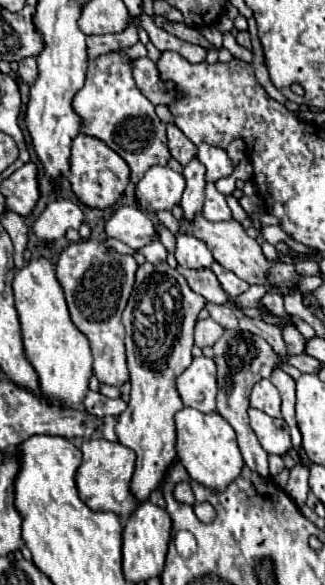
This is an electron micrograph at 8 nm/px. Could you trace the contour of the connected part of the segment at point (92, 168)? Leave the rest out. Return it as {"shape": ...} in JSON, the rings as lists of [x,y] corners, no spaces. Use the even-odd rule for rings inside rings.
{"shape":[[[79,133],[73,139],[71,147],[71,159],[69,159],[69,183],[77,199],[93,209],[107,209],[117,203],[117,199],[123,195],[125,187],[129,185],[129,167],[127,163],[111,151],[103,141]]]}

